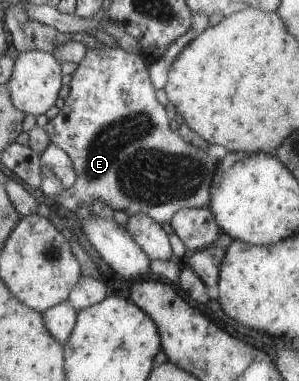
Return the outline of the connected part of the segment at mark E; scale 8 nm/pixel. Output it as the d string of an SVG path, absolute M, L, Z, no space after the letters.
M100 42L93 51L90 49L87 50L86 55L78 64L77 69L72 73L71 81L68 84L70 88L69 94L67 94L67 97L64 99L63 107L59 109L57 116L44 126L50 142L70 156L74 164L75 172L77 173L75 184L70 189L63 189L62 193L54 196L53 199L55 199L59 207L62 206L63 208L67 208L67 210L75 212L77 206L81 203L87 203L89 205L93 200L100 200L109 205L113 210L123 210L129 217L141 213L149 215L162 225L165 222L170 223L172 216L179 209L191 207L203 208L209 204L212 176L215 174L215 169L220 160L208 154L207 151L189 144L180 137L177 131L173 132L171 130L165 108L157 101L157 96L155 95L157 88L150 79L150 64L151 60L144 58L141 53L128 53L120 47L115 49L109 48Z

